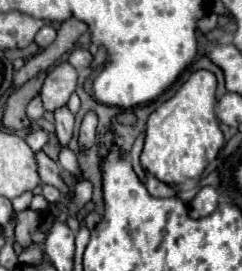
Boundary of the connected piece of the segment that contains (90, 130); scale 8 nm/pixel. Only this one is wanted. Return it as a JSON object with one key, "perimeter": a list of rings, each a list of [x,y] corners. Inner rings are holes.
{"perimeter":[[[86,112],[86,116],[82,118],[82,124],[80,124],[80,132],[78,132],[78,144],[80,144],[80,150],[82,152],[94,146],[96,126],[98,126],[96,112]]]}

